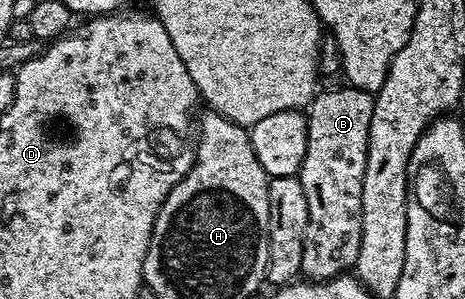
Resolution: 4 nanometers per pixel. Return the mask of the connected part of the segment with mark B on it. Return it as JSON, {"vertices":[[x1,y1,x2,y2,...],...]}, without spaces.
{"vertices":[[350,86,342,87,343,88,331,88,328,92,320,91,318,95,312,99,305,112,307,117,307,149,305,150,305,162,299,168,298,177,301,186,305,186,305,202,309,202,309,222,305,226,305,238,303,239,303,249,301,250,301,273,311,282,331,280,334,276,342,276,350,273,357,262,357,254,361,254,361,190,363,189,365,162,367,161,369,122,373,118,375,97,372,93,361,90,360,88,353,88]]}

